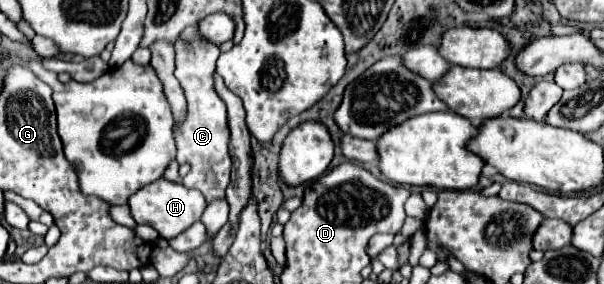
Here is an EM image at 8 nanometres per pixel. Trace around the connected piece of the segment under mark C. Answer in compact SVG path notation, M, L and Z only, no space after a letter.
M191 25L181 31L177 41L173 43L177 53L177 69L175 77L179 79L187 107L189 117L181 127L175 127L175 141L177 141L177 162L182 165L189 163L191 171L187 177L183 177L183 185L189 189L199 189L207 201L225 197L225 187L229 185L229 129L227 129L227 109L221 97L213 89L213 73L215 73L215 61L219 57L219 47L207 41L199 31L199 25Z

